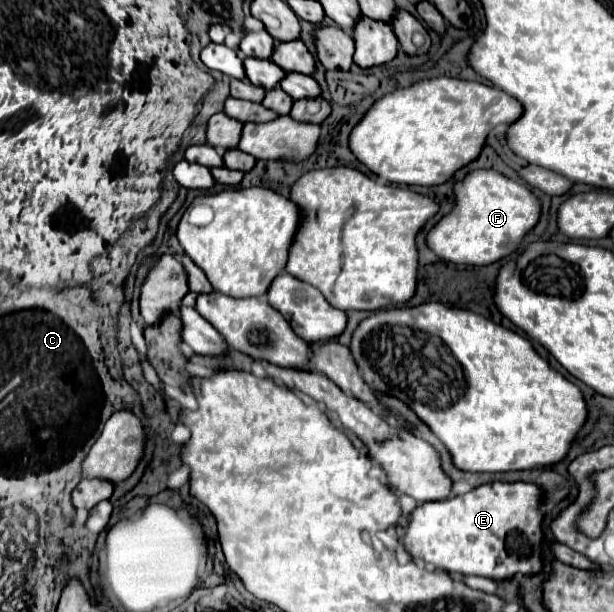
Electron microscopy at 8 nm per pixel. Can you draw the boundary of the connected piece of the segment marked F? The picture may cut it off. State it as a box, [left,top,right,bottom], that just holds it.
[427,170,539,266]

